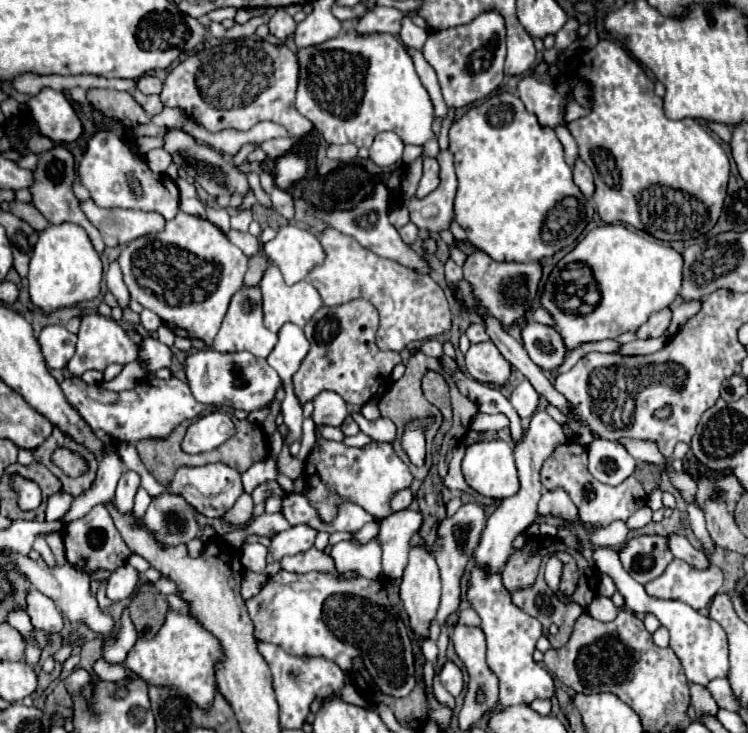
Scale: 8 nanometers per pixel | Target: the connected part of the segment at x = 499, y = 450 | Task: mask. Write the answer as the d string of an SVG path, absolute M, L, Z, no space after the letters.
M492 440L492 442L478 442L466 448L466 456L462 462L462 472L466 482L478 490L484 496L504 500L514 496L520 490L518 484L518 474L516 474L516 464L514 464L514 454L512 448L504 440Z

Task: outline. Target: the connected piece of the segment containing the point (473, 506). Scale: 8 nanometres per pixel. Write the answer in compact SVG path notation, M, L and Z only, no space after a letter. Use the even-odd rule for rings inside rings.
M468 502L468 504L462 504L460 510L452 516L452 518L446 518L440 522L438 526L438 540L432 548L432 554L436 556L436 562L440 566L440 576L442 576L442 602L440 602L440 608L438 608L438 614L436 614L436 622L440 625L440 637L437 640L437 646L439 648L439 654L437 659L438 670L442 670L442 666L446 664L447 656L446 651L449 643L449 627L446 625L448 614L452 614L458 604L460 604L460 576L470 560L470 556L474 554L474 548L476 548L476 542L484 530L484 510L480 504L476 502Z

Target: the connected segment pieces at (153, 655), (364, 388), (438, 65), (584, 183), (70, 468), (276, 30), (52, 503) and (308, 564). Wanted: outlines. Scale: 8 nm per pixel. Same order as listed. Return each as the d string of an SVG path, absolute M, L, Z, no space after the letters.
M170 610L158 636L154 640L138 638L124 666L134 670L148 684L156 686L172 684L180 692L184 692L192 702L196 702L202 708L208 708L214 698L214 686L216 686L214 662L220 660L220 656L222 656L220 644L208 630L204 630L192 616L188 616L188 612L176 614Z
M352 300L342 306L320 308L304 326L306 338L312 346L298 372L292 376L292 386L298 402L304 406L322 390L338 392L352 406L362 406L374 398L380 384L390 378L392 368L402 362L400 354L382 352L376 346L376 330L378 314L370 302Z
M498 10L478 14L472 22L442 32L432 32L422 50L426 62L436 70L448 107L461 108L480 102L496 90L504 78L506 24Z
M580 158L574 164L574 182L576 186L582 190L582 194L590 200L594 196L594 180L592 180L592 172L588 170L588 166L584 162L580 162Z
M66 448L54 450L52 452L52 462L58 468L62 468L64 474L70 476L70 478L78 478L78 476L82 476L82 474L88 472L88 462L80 454L76 454L72 450L66 450Z
M278 8L278 12L268 22L268 28L270 28L270 34L284 40L286 36L292 34L292 30L296 30L296 22L290 14L286 14L282 8Z
M66 492L52 494L48 498L48 508L46 508L46 520L60 520L72 506L72 496Z
M310 548L306 554L296 554L296 556L286 556L280 560L280 566L288 572L322 572L322 574L332 574L338 580L352 580L358 576L358 572L338 572L332 556L328 552Z

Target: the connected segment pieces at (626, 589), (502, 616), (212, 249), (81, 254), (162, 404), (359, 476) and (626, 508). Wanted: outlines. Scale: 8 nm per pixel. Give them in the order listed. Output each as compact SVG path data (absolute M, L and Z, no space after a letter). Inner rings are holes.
M600 548L600 550L594 550L594 558L596 558L596 568L600 572L612 576L612 580L616 582L620 594L626 600L626 609L638 614L638 616L654 614L662 622L662 626L670 630L670 648L676 652L678 660L682 662L682 668L686 672L688 680L706 686L712 678L728 674L728 644L726 644L726 634L718 622L714 622L708 616L698 614L694 608L690 608L688 604L684 604L680 600L664 600L664 598L650 596L644 590L644 586L638 584L622 568L622 564L618 560L618 552L614 552L610 548Z
M474 564L466 600L482 620L480 628L488 642L488 666L500 680L500 706L510 708L516 704L532 704L538 698L552 700L556 696L554 678L532 658L536 642L542 636L542 624L512 604L512 592L502 584L502 574Z
M180 212L174 220L166 222L164 232L132 240L122 250L118 262L124 274L124 284L128 286L130 296L136 302L156 312L176 336L200 338L210 346L222 326L232 294L242 286L248 266L248 256L240 248L236 248L212 222Z
M72 222L50 224L40 232L38 244L30 258L30 296L42 312L54 312L64 306L72 306L84 300L92 300L100 294L103 265L96 254L86 230Z
M156 376L146 378L138 382L132 390L124 392L108 392L98 384L86 384L82 378L66 378L60 384L66 400L72 408L90 424L96 428L102 428L118 442L138 442L142 438L166 438L182 420L192 420L200 414L210 412L212 406L196 402L186 382L178 378L160 380Z
M316 440L316 446L306 458L306 478L310 478L308 498L316 506L322 520L330 522L336 516L336 506L340 502L356 502L376 520L392 514L388 502L396 490L408 488L414 480L406 462L398 458L392 444L370 442L364 448L348 448L342 442Z
M574 442L560 444L544 460L540 480L542 480L544 488L548 488L548 490L552 490L556 486L562 486L570 494L572 502L578 506L580 518L584 518L584 522L592 522L592 524L598 524L598 526L606 526L612 520L628 520L628 516L632 516L638 508L642 508L646 504L646 492L642 488L642 482L634 476L626 478L618 486L608 486L608 484L598 482L588 472L588 452L586 452L586 448L576 446Z

